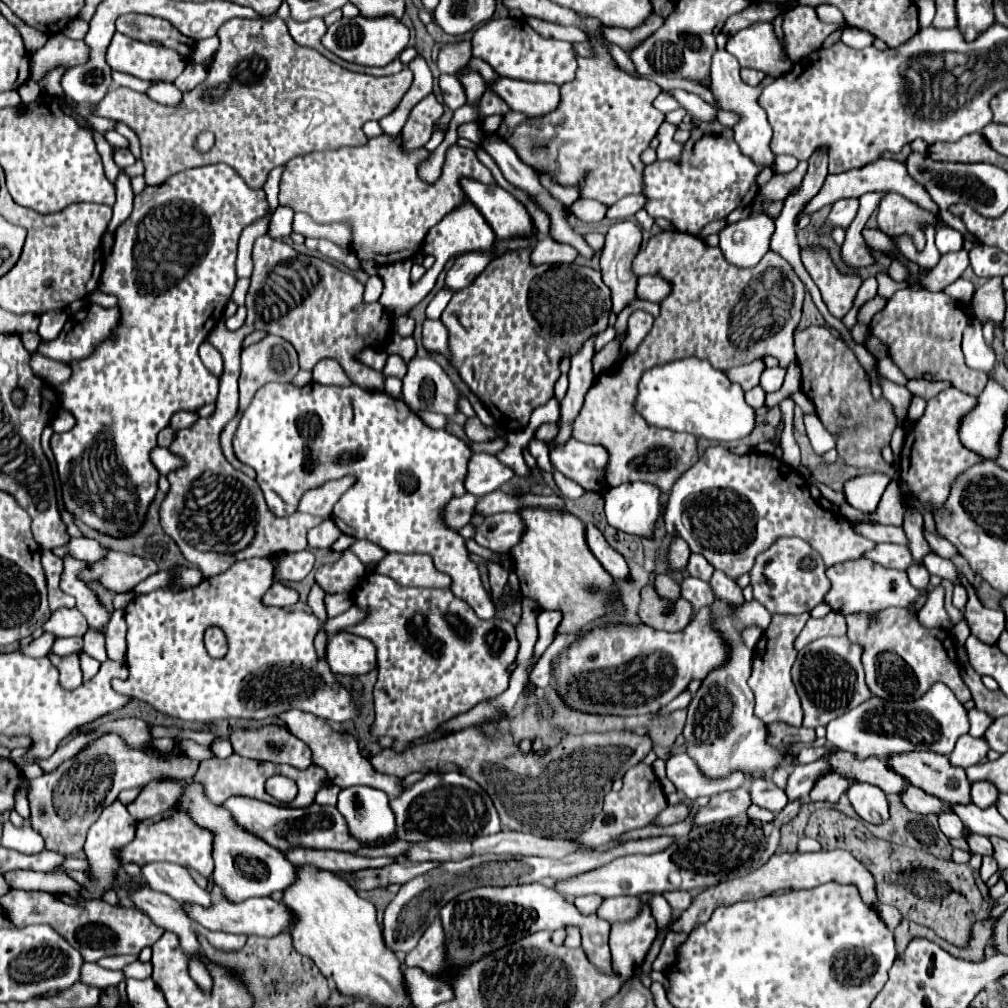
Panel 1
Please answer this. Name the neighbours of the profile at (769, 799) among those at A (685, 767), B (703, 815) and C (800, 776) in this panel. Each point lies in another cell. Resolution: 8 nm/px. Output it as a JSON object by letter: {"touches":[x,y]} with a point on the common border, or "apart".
{"A":{"touches":[760,778]},"B":{"touches":[749,792]},"C":{"touches":[786,795]}}

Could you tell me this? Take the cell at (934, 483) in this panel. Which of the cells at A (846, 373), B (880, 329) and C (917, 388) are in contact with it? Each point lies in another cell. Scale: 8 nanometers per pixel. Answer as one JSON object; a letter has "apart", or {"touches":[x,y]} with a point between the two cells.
{"A":{"touches":[899,472]},"B":{"touches":[963,392]},"C":{"touches":[938,393]}}

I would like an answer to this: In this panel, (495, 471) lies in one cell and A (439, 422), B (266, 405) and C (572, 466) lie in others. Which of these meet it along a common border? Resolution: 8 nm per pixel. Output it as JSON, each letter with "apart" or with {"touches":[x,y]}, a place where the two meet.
{"A":"apart","B":{"touches":[466,473]},"C":"apart"}

